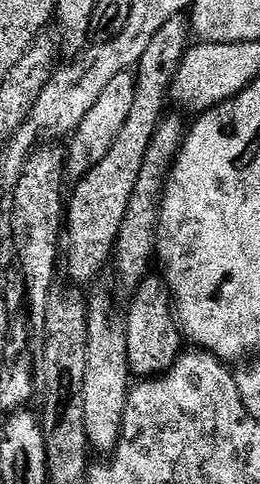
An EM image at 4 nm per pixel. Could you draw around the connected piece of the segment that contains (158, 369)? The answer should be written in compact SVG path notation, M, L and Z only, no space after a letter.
M147 276L134 289L131 298L134 299L126 310L126 318L124 314L131 375L142 380L161 376L174 366L174 361L184 350L184 339L174 313L170 290L161 277Z

